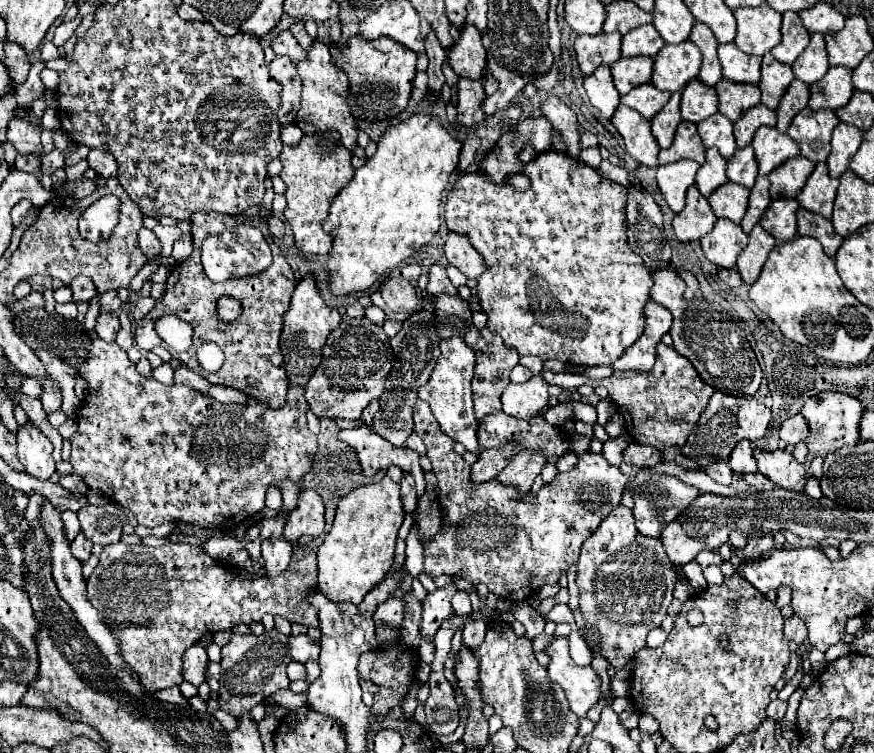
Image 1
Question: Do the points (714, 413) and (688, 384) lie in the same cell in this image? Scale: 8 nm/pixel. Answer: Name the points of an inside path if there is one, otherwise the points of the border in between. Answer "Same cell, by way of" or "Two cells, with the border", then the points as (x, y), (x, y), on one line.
Two cells, with the border (681, 446), (686, 443), (690, 433), (693, 433), (693, 430), (695, 430), (700, 415), (708, 406), (710, 397), (712, 397), (715, 390)

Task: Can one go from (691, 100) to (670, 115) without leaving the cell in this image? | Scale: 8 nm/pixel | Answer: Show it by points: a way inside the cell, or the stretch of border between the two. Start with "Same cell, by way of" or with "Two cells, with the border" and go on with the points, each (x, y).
Two cells, with the border (681, 92), (680, 111), (683, 120)

